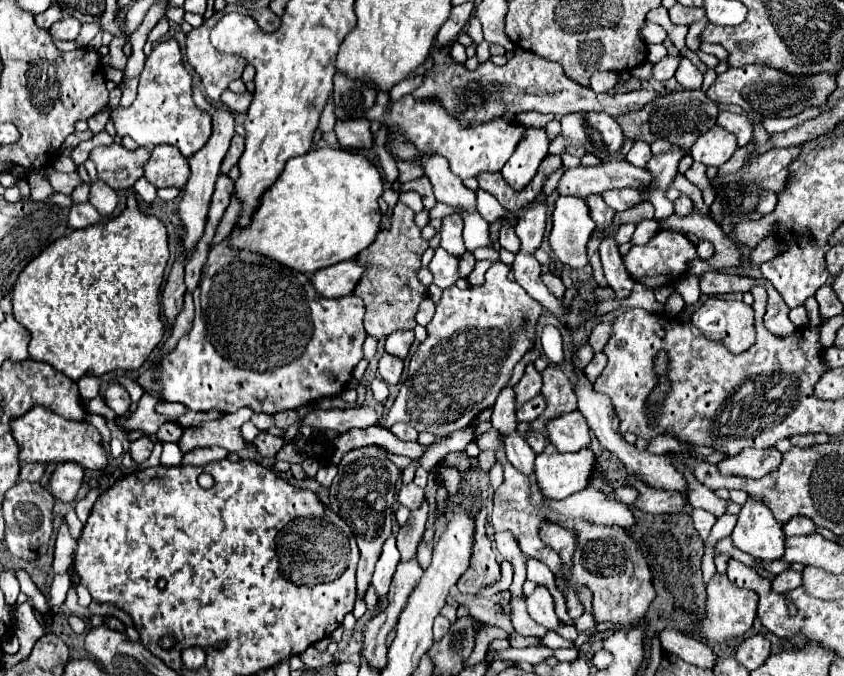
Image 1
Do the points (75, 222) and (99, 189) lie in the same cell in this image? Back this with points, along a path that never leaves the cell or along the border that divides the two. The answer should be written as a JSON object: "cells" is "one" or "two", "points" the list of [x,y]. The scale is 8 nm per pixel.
{"cells":"two","points":[[89,201],[103,215],[104,219]]}

